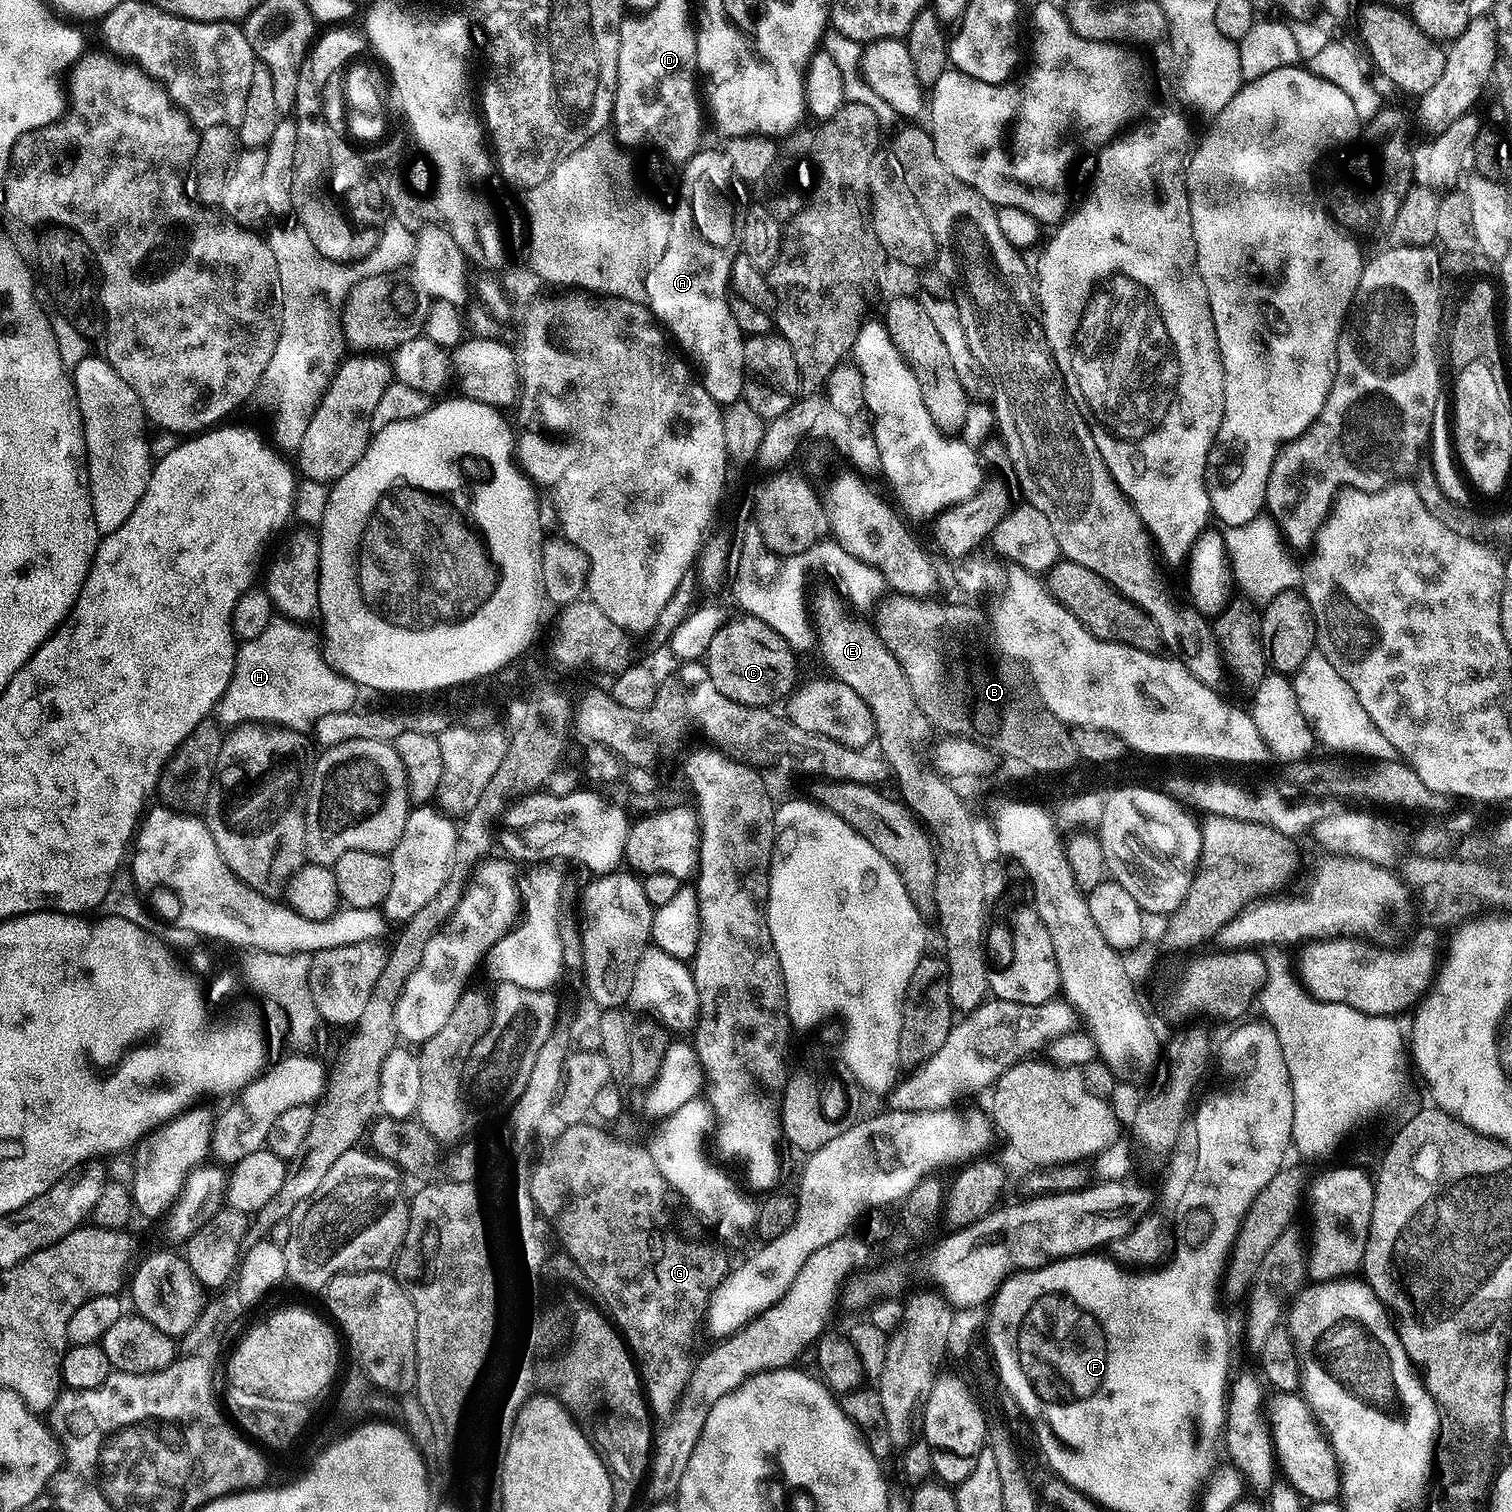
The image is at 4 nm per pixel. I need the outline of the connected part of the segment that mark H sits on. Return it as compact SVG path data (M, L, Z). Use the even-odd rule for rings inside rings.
M276 616L262 634L237 647L231 680L214 706L218 724L233 728L251 722L271 723L305 733L324 716L353 709L359 685L333 668L323 653L319 633L306 628Z

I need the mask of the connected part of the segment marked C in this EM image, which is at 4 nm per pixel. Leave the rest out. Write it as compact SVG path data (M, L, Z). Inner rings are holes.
M741 615L741 620L732 618L724 624L712 638L706 653L708 672L706 678L722 692L724 697L732 700L737 706L760 707L775 705L775 700L783 701L797 687L796 656L793 645L789 644L772 629L754 616Z

